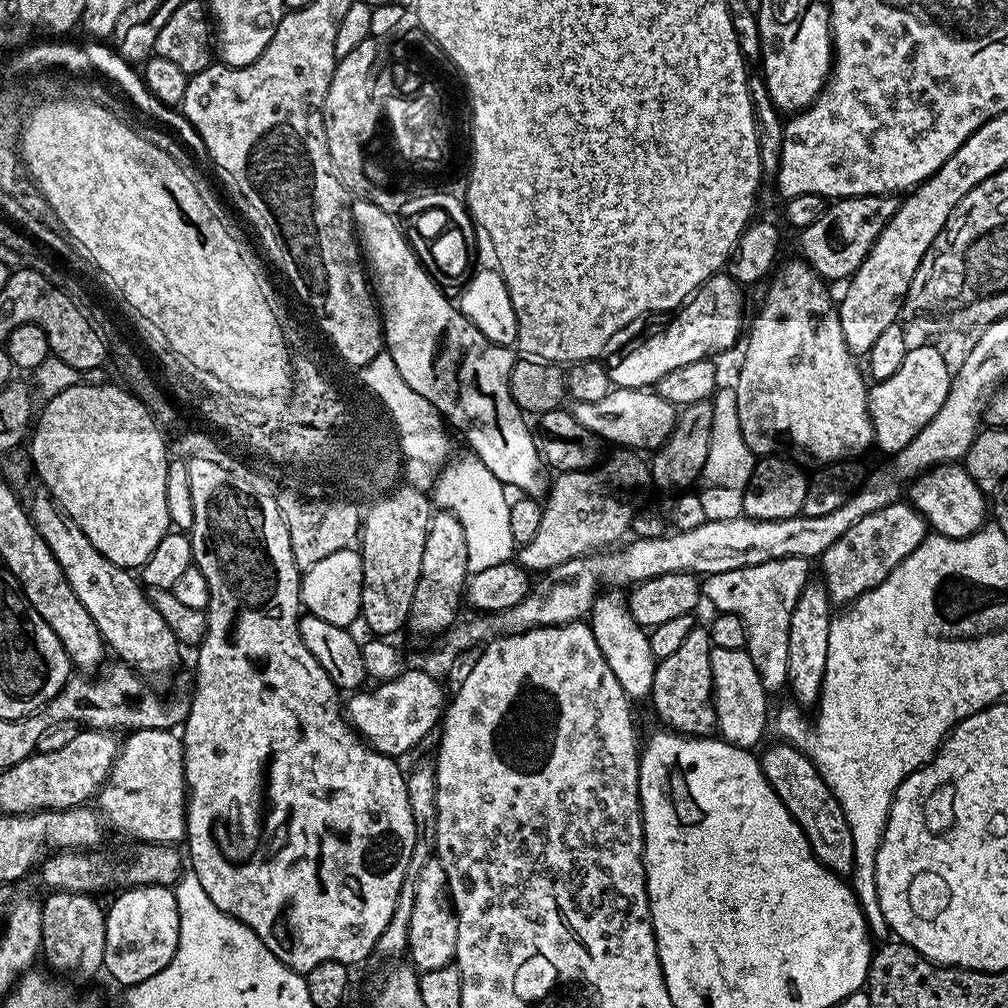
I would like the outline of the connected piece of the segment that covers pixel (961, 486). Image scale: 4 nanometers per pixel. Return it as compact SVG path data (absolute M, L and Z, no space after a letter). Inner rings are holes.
M945 462L935 465L927 472L921 472L907 485L907 503L911 504L933 533L949 536L957 540L963 536L972 536L985 527L984 515L989 515L990 504L984 501L985 489L981 481L973 478L968 469L960 462Z

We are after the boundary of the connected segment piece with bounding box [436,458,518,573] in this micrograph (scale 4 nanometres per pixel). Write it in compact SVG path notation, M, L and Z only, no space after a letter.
M475 459L460 461L436 484L437 505L453 512L462 522L462 534L466 534L466 554L469 573L481 572L490 566L507 564L513 559L518 543L511 533L510 512L513 501L504 492L484 492L484 483L490 477L484 465Z

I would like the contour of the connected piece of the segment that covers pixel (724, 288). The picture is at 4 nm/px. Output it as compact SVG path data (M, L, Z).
M717 274L710 277L706 287L699 293L701 301L689 299L686 304L688 313L681 320L670 321L664 332L656 332L637 348L622 353L620 361L608 368L609 381L617 388L648 390L659 385L674 370L690 366L690 362L707 360L716 354L712 352L724 352L734 347L740 336L740 327L744 324L744 300L740 292L741 285L731 275Z

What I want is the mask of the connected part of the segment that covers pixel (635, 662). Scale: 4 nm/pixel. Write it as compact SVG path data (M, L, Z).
M600 594L596 597L590 611L590 627L598 642L598 650L602 650L610 670L614 670L614 678L618 678L629 698L639 702L643 696L645 699L652 695L652 679L658 658L652 652L649 633L628 613L625 597L616 595L620 594Z

